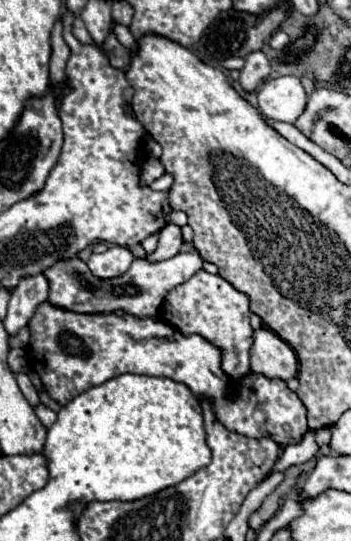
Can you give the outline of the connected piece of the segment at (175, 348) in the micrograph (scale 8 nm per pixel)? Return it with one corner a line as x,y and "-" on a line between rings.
43,302
33,318
27,322
27,328
31,330
29,346
27,346
27,362
29,366
41,376
45,392
57,400
61,406
71,402
81,392
99,386
107,382
109,378
115,378
119,374
145,374
145,376
167,376
175,382
183,382
191,388
191,392
201,400
211,400
211,408
217,416
217,420
231,432
249,436
249,438
271,438
279,446
287,444
299,444
303,436
309,432
305,406
299,400
299,396
287,388
285,380
271,380
263,374
249,372
245,378
231,380
223,368
221,368
221,350
207,342
199,334
185,336
171,324
159,320
159,318
137,318
131,314
79,314
71,312
59,306
53,306
51,302

